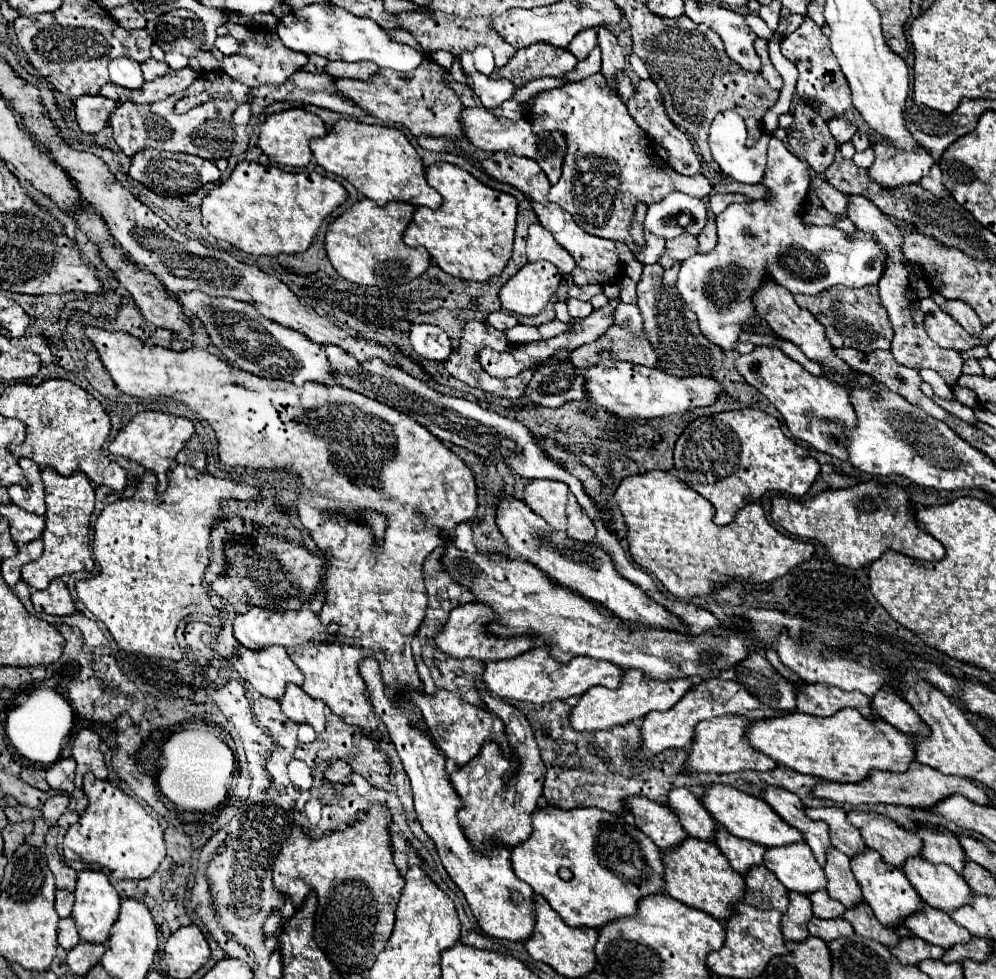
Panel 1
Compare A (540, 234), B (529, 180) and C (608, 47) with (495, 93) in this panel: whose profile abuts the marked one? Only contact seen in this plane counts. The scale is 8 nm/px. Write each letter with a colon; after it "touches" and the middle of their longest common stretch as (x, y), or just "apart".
A: apart
B: apart
C: apart

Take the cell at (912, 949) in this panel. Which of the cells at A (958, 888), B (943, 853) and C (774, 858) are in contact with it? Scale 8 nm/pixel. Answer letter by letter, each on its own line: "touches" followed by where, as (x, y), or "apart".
A: apart
B: apart
C: apart

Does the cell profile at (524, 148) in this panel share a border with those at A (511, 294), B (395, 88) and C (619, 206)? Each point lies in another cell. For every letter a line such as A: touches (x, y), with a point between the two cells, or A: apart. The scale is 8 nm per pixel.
A: apart
B: touches (461, 123)
C: touches (546, 132)

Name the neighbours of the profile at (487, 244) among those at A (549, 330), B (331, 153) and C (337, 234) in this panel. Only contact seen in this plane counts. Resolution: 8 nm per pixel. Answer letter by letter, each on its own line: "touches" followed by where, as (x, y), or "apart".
A: apart
B: touches (433, 189)
C: touches (415, 246)

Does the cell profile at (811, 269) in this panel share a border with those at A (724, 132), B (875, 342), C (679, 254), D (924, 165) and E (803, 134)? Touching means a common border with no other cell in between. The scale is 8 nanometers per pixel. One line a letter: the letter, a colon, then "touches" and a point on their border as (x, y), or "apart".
A: touches (766, 158)
B: touches (828, 289)
C: touches (689, 257)
D: apart
E: touches (795, 154)

